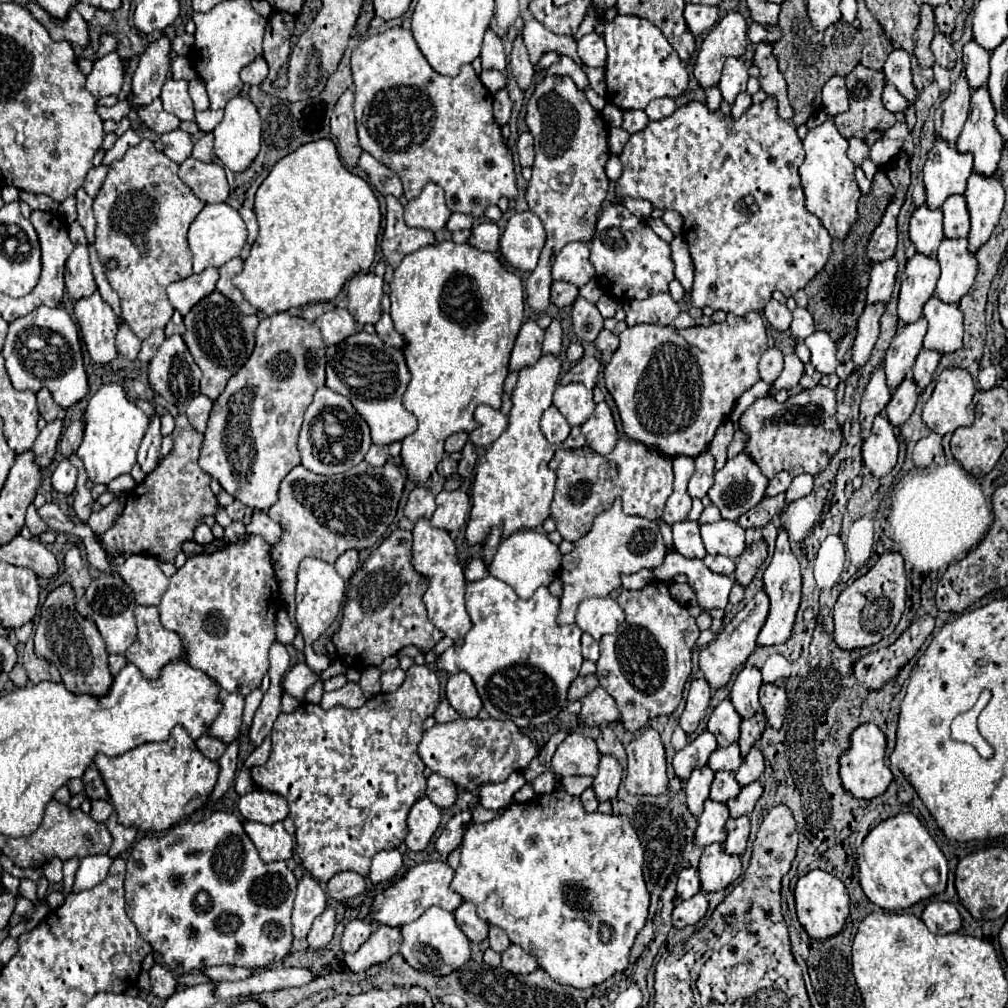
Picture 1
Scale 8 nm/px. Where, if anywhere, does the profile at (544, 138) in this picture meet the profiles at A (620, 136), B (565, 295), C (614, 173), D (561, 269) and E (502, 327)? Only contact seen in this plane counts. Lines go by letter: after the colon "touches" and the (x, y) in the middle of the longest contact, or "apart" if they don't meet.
A: touches (607, 141)
B: touches (549, 292)
C: touches (604, 169)
D: touches (560, 250)
E: touches (524, 294)

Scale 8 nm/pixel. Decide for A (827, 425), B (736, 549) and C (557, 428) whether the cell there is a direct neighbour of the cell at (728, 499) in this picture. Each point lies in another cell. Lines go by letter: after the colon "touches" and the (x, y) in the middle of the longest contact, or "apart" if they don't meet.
A: touches (756, 465)
B: touches (729, 520)
C: apart

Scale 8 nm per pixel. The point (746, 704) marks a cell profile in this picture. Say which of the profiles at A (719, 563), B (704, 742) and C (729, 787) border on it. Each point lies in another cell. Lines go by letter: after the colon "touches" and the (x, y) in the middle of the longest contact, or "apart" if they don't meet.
A: apart
B: apart
C: apart

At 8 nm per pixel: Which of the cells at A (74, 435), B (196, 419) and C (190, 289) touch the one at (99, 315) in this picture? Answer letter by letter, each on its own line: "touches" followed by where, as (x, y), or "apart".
A: apart
B: apart
C: apart

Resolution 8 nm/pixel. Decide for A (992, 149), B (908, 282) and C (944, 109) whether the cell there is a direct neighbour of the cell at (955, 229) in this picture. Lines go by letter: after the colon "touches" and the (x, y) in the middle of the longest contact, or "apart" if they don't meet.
A: apart
B: apart
C: apart

